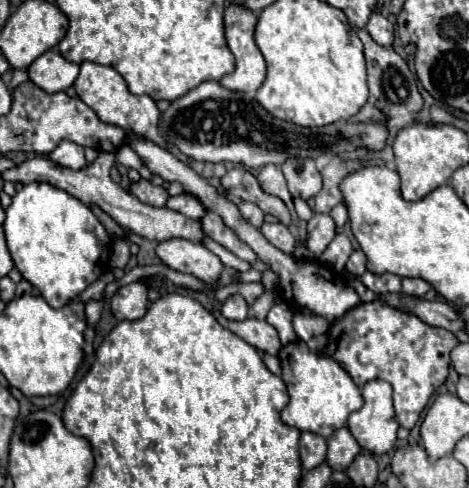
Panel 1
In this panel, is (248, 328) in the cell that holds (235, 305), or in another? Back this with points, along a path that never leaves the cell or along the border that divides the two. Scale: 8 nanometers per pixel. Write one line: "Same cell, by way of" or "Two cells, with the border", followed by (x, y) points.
Two cells, with the border (218, 312), (222, 314), (224, 318), (227, 318), (231, 321), (242, 321), (243, 319), (248, 319), (248, 316), (251, 314)

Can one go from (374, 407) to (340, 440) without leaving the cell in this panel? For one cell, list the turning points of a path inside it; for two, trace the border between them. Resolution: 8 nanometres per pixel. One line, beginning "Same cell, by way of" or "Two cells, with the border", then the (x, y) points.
Two cells, with the border (348, 426), (349, 431), (351, 431), (351, 433), (355, 436), (357, 443), (359, 443), (363, 451)

